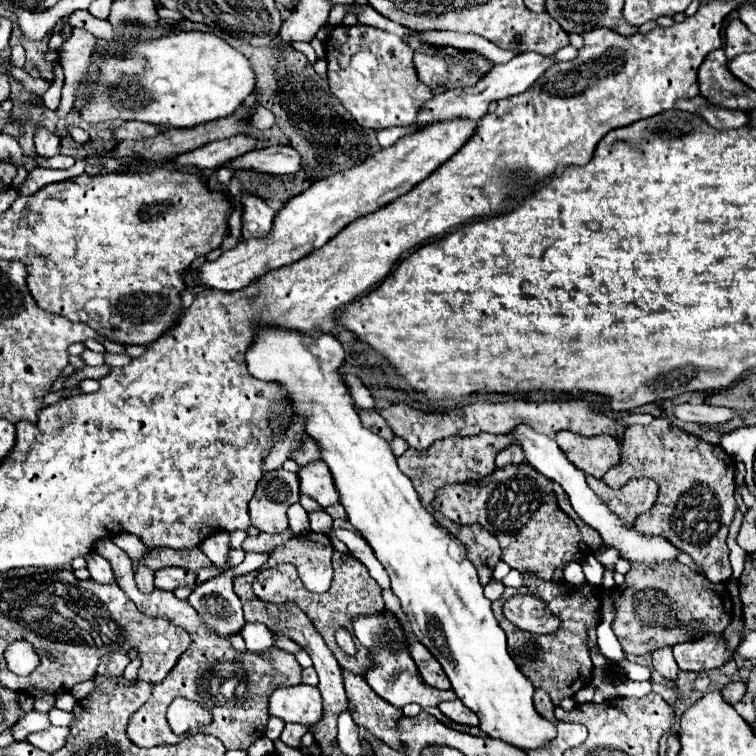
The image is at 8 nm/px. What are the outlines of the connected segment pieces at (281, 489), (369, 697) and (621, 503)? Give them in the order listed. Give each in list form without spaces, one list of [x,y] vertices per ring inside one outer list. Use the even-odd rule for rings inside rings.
[[[284,468],[266,472],[258,482],[256,494],[250,500],[252,526],[260,532],[280,534],[288,528],[286,510],[300,500],[300,480],[294,472]]]
[[[342,670],[346,684],[346,694],[352,704],[352,718],[356,724],[368,728],[376,738],[384,740],[392,748],[402,748],[402,742],[396,736],[396,720],[402,716],[402,710],[392,708],[386,700],[380,700],[366,680],[358,674]]]
[[[588,476],[588,486],[596,492],[596,496],[600,496],[600,500],[604,500],[604,504],[608,504],[608,508],[612,508],[612,512],[624,520],[624,524],[632,524],[636,516],[650,510],[658,495],[656,482],[649,478],[632,479],[624,488],[612,490],[602,480]]]

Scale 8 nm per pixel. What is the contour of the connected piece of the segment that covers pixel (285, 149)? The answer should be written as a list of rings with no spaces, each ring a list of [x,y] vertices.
[[[266,146],[260,150],[246,152],[244,156],[230,160],[228,168],[252,168],[270,174],[292,174],[302,170],[300,156],[290,146]]]

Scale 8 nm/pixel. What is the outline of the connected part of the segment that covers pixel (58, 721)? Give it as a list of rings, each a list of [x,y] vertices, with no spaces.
[[[52,708],[48,714],[50,714],[50,722],[56,724],[56,726],[72,726],[72,724],[74,724],[72,712],[64,712],[64,710]]]

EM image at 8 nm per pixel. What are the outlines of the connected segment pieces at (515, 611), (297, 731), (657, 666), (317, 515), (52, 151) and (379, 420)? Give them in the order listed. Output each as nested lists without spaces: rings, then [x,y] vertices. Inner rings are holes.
[[[514,594],[504,602],[504,616],[520,630],[534,634],[550,634],[560,628],[560,618],[550,612],[548,604],[536,594]]]
[[[288,724],[280,736],[280,740],[292,748],[298,748],[300,746],[300,738],[308,732],[308,726],[302,726],[302,724]]]
[[[662,648],[662,650],[656,650],[652,652],[652,664],[654,664],[654,670],[668,682],[676,682],[678,678],[678,664],[674,662],[674,656],[672,656],[672,648]]]
[[[314,510],[308,516],[310,516],[310,524],[314,532],[326,532],[332,526],[332,518],[324,510]]]
[[[36,130],[34,144],[36,144],[36,152],[40,156],[44,156],[44,158],[50,158],[50,156],[60,154],[60,138],[54,132]]]
[[[358,408],[360,410],[360,418],[362,418],[362,424],[366,428],[370,428],[372,432],[376,432],[378,436],[382,436],[384,440],[392,440],[394,438],[394,432],[390,430],[388,422],[378,414],[378,410],[364,410],[364,408]]]

